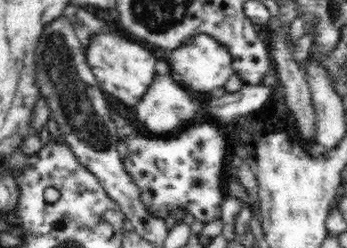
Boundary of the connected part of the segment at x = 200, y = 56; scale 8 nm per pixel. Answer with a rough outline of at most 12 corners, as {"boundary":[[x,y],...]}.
{"boundary":[[207,34],[171,53],[171,71],[201,93],[236,73],[229,50]]}

